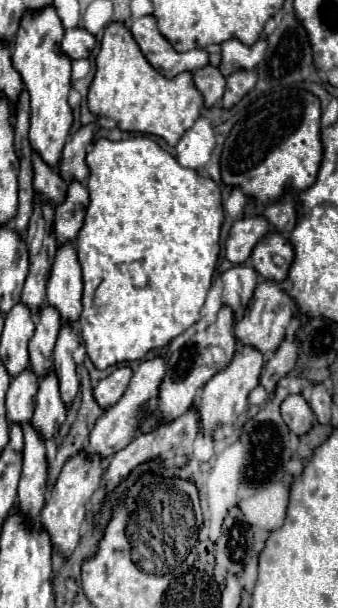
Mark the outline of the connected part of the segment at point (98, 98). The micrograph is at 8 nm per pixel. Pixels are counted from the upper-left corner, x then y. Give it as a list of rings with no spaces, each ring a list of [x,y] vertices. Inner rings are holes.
[[[112,21],[104,31],[96,57],[96,75],[88,89],[88,107],[98,117],[114,119],[122,131],[150,133],[166,139],[168,145],[176,145],[180,135],[200,117],[204,99],[190,71],[172,79],[160,75],[142,55],[130,29],[124,23]]]

